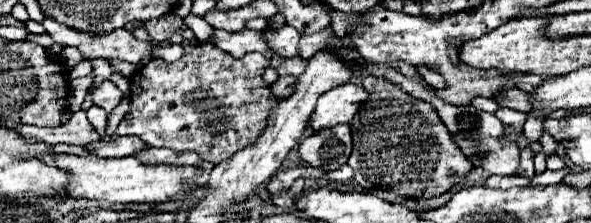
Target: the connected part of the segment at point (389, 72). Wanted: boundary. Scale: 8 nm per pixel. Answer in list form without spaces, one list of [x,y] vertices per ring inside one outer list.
[[[368,65],[368,69],[370,69],[372,75],[386,77],[392,83],[400,85],[402,91],[412,93],[414,97],[418,97],[422,101],[428,101],[438,111],[442,123],[448,127],[454,143],[468,157],[468,161],[472,161],[474,167],[482,167],[484,171],[488,171],[492,175],[494,173],[498,173],[498,175],[516,175],[516,169],[520,165],[520,147],[504,137],[504,125],[500,123],[500,119],[494,113],[482,113],[482,111],[474,109],[472,105],[466,105],[466,107],[460,105],[458,107],[458,105],[444,103],[442,99],[436,97],[436,93],[432,91],[432,87],[426,85],[422,79],[408,79],[400,71],[396,71],[394,67],[374,67],[374,65]]]

